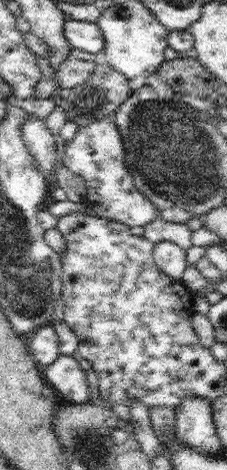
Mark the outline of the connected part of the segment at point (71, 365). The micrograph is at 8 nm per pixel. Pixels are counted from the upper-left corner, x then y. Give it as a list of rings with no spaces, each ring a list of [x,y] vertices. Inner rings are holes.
[[[62,354],[62,356],[45,370],[45,377],[50,381],[62,397],[67,399],[67,403],[81,404],[91,401],[91,385],[87,377],[87,364],[79,362],[71,355]]]

